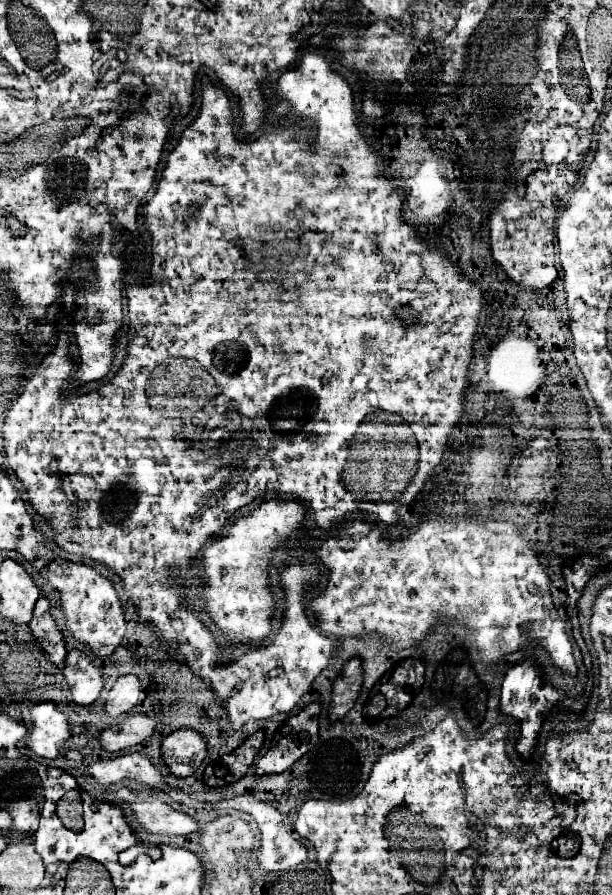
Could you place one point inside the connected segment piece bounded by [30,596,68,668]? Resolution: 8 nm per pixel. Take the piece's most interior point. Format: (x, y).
(43, 626)

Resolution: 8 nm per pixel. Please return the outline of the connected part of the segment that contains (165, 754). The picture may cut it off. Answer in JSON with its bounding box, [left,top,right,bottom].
[162,728,206,778]

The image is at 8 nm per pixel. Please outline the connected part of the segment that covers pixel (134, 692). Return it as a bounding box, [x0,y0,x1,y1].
[104,674,140,718]

